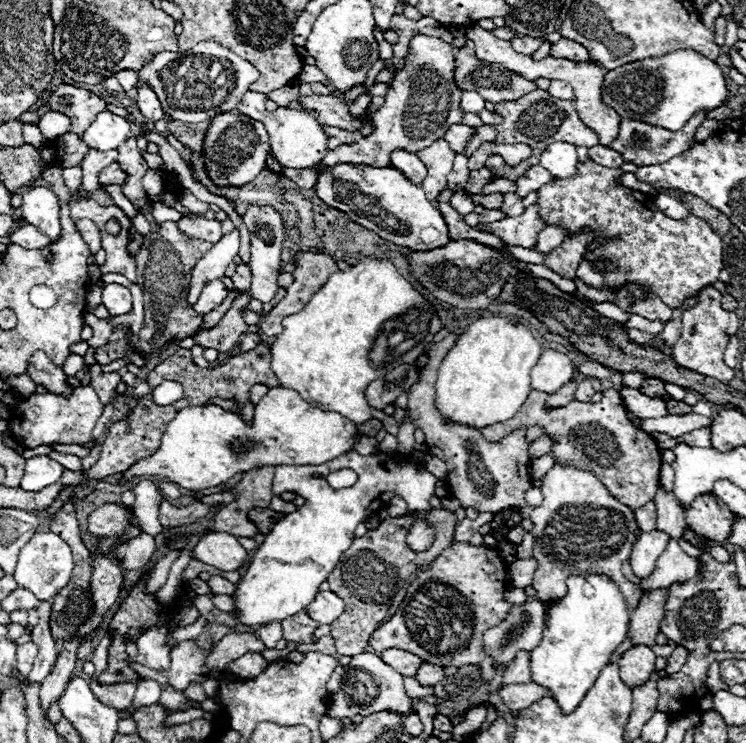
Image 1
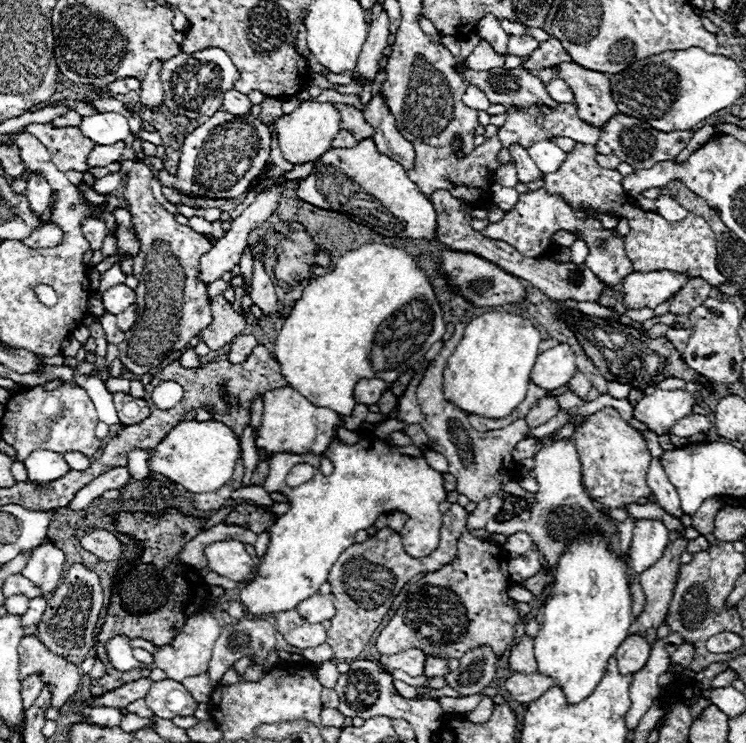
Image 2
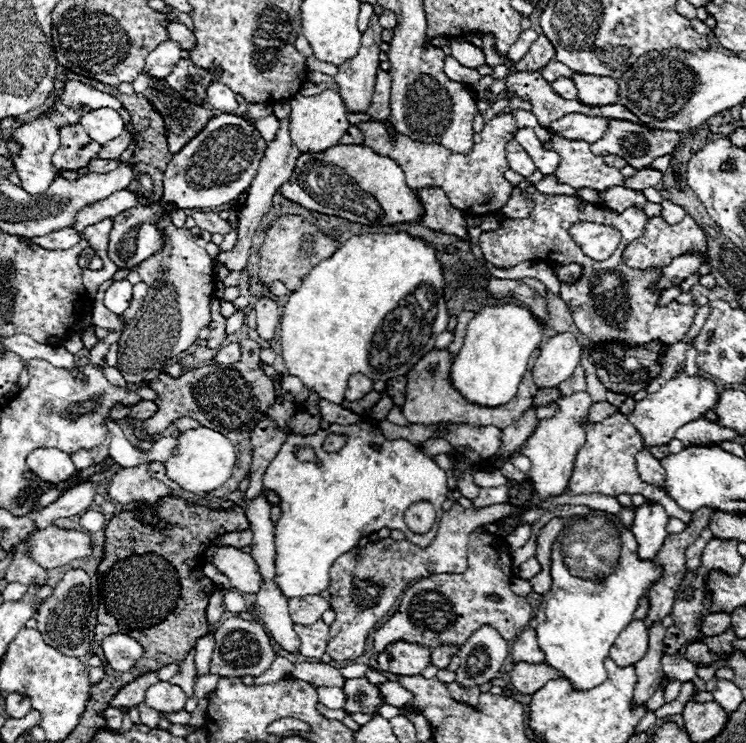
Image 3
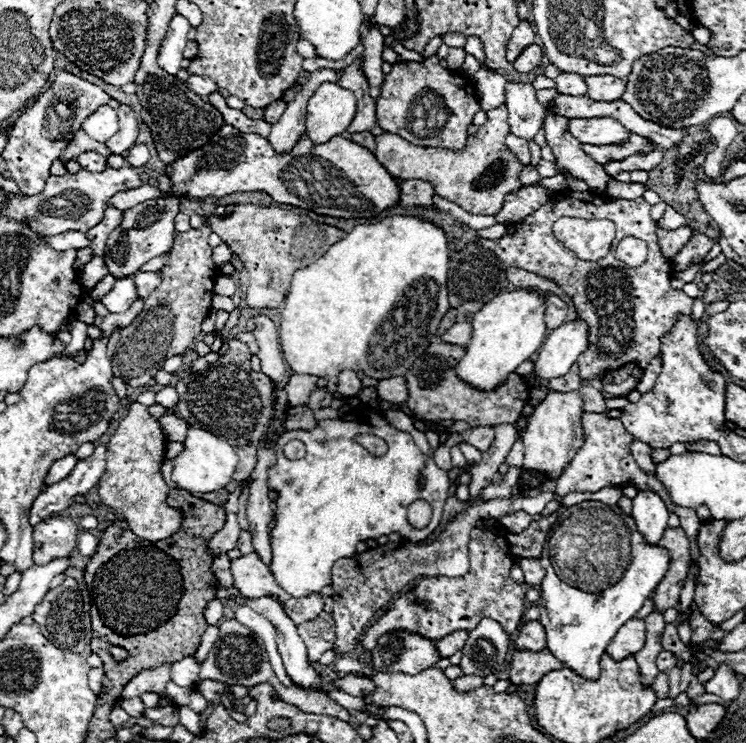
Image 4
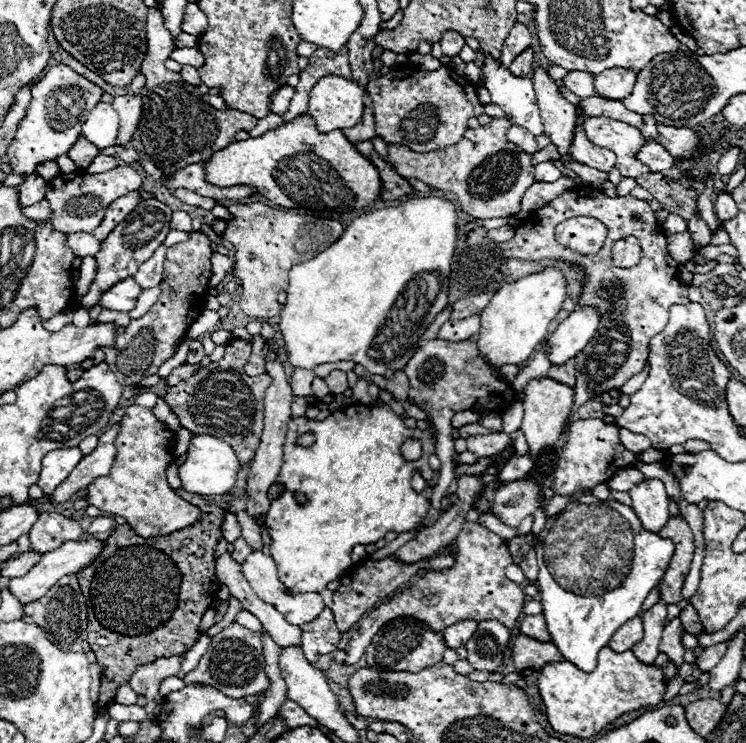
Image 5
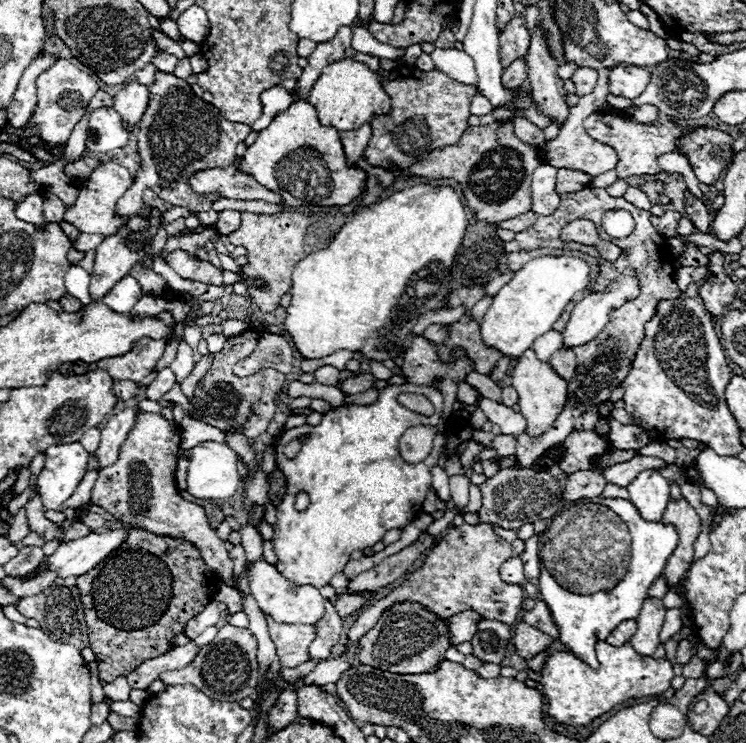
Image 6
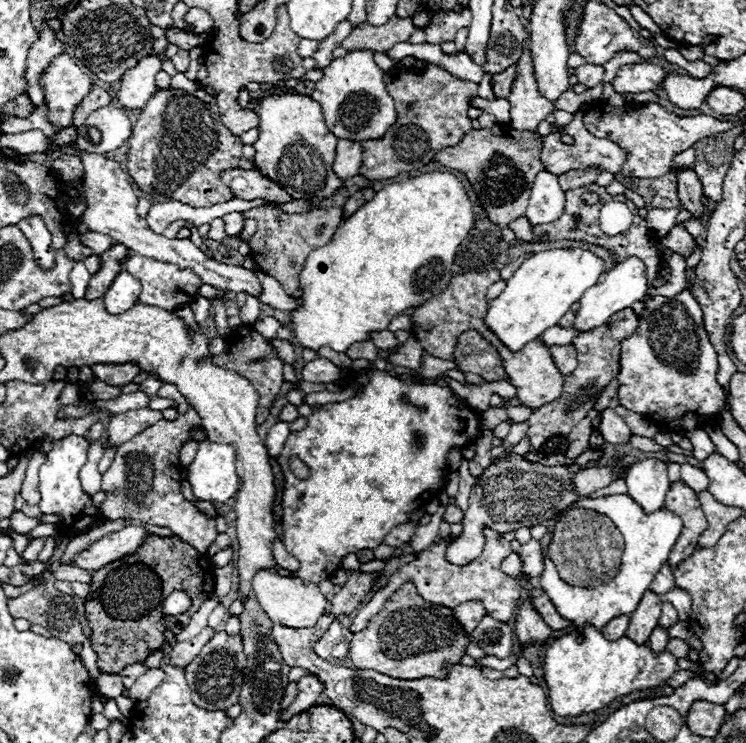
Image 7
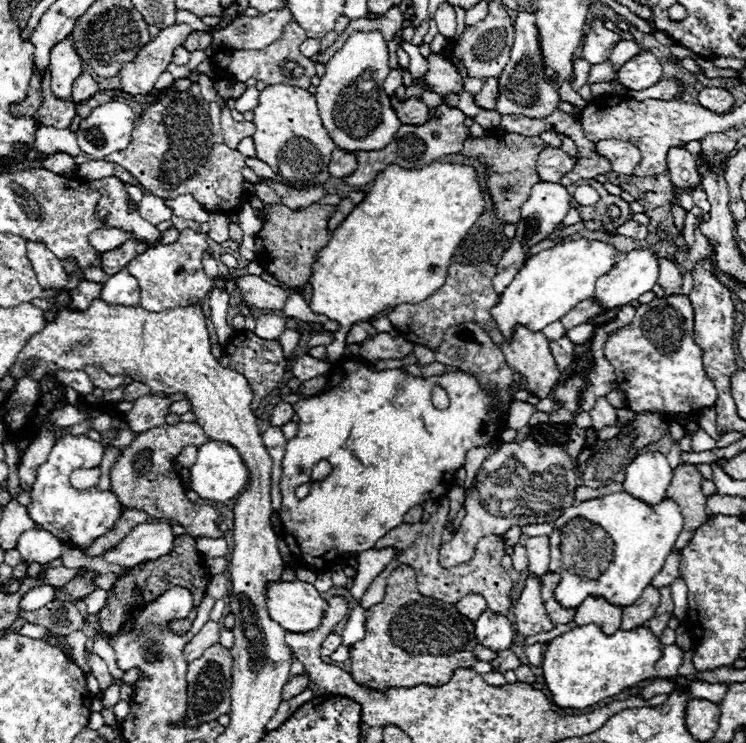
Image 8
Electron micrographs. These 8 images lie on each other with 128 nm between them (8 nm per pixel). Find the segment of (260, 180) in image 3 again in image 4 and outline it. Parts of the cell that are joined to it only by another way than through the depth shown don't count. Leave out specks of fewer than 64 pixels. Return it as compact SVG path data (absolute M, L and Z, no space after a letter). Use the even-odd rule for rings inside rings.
M318 68L318 70L310 72L308 80L296 92L296 98L292 102L288 102L286 112L282 114L278 124L274 124L270 128L268 140L276 148L276 152L286 154L286 152L290 152L294 148L298 136L304 132L308 98L314 94L314 88L318 88L318 84L322 84L326 80L336 82L338 74L340 74L340 70L328 70L328 68Z

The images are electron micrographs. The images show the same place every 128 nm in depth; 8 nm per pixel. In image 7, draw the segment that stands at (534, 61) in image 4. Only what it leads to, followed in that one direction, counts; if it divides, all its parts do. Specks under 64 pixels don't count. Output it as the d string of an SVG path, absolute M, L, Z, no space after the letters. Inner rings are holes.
M510 66L510 68L506 68L504 72L492 76L492 90L494 90L494 96L496 96L496 98L508 98L508 94L510 94L510 84L512 84L512 80L514 80L514 72L516 72L516 68Z

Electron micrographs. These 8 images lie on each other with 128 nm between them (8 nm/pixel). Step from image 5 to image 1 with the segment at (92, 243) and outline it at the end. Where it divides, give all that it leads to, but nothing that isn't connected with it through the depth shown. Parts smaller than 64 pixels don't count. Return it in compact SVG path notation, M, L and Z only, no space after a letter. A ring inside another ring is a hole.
M26 224L24 228L20 228L18 232L14 232L10 236L10 242L14 244L20 244L22 248L28 248L28 250L34 250L34 248L42 248L42 246L48 246L50 244L50 238L44 236L38 228Z

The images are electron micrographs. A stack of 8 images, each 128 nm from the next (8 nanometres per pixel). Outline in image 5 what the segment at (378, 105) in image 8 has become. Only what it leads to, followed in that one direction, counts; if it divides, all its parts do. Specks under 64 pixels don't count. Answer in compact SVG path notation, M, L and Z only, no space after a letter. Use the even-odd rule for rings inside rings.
M324 76L310 92L308 112L320 132L352 128L364 114L366 88L342 76Z

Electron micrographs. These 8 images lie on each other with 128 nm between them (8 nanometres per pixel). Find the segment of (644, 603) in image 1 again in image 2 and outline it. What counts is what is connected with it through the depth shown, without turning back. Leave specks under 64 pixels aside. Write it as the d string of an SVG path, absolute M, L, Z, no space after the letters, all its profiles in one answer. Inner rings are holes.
M678 538L678 540L670 542L666 546L666 552L662 554L662 558L654 566L650 566L646 572L642 572L638 576L638 582L640 582L642 590L644 590L644 596L646 596L646 606L644 606L644 612L630 626L630 634L642 634L642 636L646 636L646 640L650 644L656 640L658 626L664 624L664 620L666 620L666 614L668 614L668 608L670 608L670 600L672 600L672 592L674 592L674 586L676 586L676 580L678 580L680 554L686 550L686 544L688 544L688 538Z

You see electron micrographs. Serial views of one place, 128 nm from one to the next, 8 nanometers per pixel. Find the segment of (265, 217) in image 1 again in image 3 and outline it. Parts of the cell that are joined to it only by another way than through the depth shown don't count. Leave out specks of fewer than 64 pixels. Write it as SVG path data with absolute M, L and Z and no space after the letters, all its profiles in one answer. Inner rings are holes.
M262 298L254 304L254 310L256 310L256 332L258 332L258 336L266 342L272 342L276 328L278 328L278 320L280 320L280 308L270 298Z

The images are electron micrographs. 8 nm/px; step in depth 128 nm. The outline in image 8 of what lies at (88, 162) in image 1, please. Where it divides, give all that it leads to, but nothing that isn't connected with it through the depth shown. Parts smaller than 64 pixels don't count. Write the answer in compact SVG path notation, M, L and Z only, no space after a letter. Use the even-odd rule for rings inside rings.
M172 24L162 28L150 44L142 46L138 56L132 62L122 64L120 82L122 90L128 94L148 94L154 90L158 76L172 62L172 52L176 46L182 46L182 40L192 32L188 24Z

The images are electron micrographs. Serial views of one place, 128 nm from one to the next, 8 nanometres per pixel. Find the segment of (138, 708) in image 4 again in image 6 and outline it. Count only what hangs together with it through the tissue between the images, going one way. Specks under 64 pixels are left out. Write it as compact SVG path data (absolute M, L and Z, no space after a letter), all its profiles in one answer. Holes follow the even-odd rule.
M118 678L118 680L112 680L110 684L102 684L102 688L104 688L104 694L106 694L106 698L110 698L110 700L128 700L130 698L130 686L128 686L128 682L126 682L126 678Z

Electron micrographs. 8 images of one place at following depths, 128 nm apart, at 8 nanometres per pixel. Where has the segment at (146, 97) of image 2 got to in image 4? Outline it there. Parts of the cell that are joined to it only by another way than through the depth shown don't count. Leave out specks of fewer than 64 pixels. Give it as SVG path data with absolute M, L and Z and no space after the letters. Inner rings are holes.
M174 14L170 24L168 24L168 30L166 30L166 38L162 42L162 50L160 50L160 56L158 56L158 64L162 70L170 72L170 74L176 74L180 68L182 68L182 52L186 48L186 34L190 30L190 24L184 16L180 14Z

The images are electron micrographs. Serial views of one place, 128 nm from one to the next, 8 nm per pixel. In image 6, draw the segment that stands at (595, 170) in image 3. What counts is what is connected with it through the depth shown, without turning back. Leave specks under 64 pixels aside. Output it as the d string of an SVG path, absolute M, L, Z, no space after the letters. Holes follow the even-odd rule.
M540 26L532 30L532 42L526 54L526 64L534 104L544 116L562 124L570 112L570 108L566 106L568 90L564 88L564 80L556 74L558 64L550 54L550 48L546 44L546 32Z

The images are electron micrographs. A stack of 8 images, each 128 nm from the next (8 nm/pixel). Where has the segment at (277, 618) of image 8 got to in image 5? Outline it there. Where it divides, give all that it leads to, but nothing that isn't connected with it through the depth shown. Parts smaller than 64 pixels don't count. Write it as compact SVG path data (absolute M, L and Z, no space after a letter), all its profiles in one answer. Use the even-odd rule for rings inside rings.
M252 552L246 562L242 564L242 574L246 576L246 580L250 582L252 590L256 592L256 596L260 600L264 600L266 604L272 604L290 624L302 626L306 622L312 622L314 618L318 618L318 614L324 610L324 602L322 596L316 592L306 592L306 594L290 594L288 588L278 580L278 572L276 572L276 564L274 560L266 554L266 552Z

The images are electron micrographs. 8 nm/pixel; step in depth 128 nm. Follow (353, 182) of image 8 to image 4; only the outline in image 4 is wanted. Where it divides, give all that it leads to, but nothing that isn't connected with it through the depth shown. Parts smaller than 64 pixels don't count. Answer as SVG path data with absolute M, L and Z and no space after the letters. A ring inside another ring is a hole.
M432 56L424 62L394 64L392 72L384 75L380 96L376 98L376 122L384 132L394 132L414 146L462 150L468 138L466 128L472 124L474 114L480 112L480 104L473 85L438 62L440 58Z

